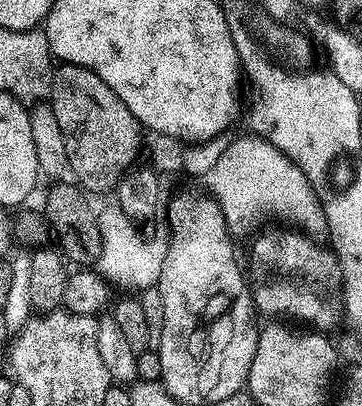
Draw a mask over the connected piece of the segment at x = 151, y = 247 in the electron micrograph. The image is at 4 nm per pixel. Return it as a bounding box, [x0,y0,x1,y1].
[94,205,168,293]

